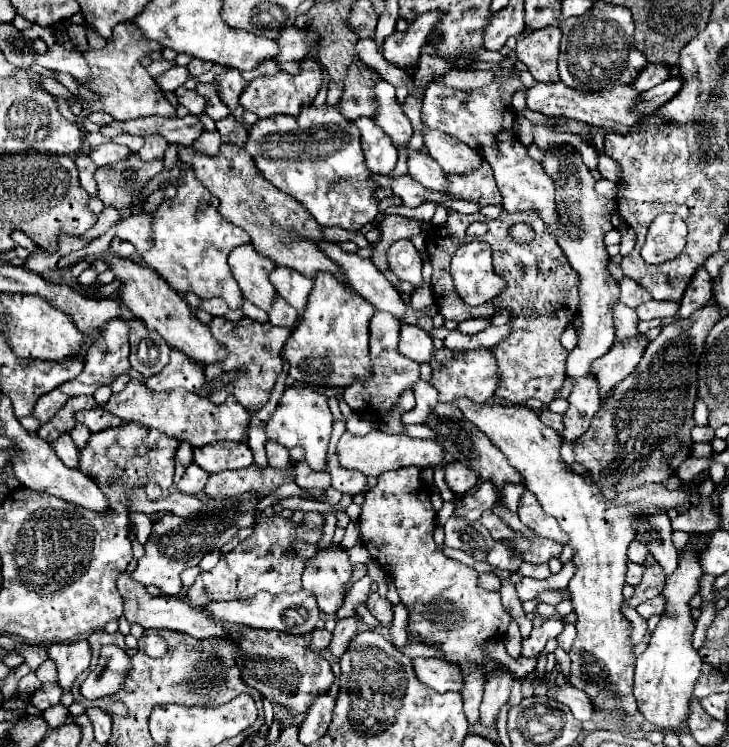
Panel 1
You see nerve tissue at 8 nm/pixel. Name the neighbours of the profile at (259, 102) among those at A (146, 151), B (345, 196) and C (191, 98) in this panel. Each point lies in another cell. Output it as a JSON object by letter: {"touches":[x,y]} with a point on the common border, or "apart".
{"A":"apart","B":{"touches":[269,115]},"C":"apart"}

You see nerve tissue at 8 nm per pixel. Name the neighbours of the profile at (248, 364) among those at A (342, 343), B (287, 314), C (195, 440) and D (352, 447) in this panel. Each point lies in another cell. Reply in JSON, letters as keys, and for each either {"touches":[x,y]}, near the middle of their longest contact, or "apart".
{"A":{"touches":[284,345]},"B":{"touches":[279,325]},"C":{"touches":[238,401]},"D":"apart"}

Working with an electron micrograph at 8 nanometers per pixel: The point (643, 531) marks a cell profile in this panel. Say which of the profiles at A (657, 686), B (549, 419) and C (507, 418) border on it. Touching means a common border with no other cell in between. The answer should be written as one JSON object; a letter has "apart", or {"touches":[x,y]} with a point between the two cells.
{"A":{"touches":[677,565]},"B":"apart","C":{"touches":[644,514]}}

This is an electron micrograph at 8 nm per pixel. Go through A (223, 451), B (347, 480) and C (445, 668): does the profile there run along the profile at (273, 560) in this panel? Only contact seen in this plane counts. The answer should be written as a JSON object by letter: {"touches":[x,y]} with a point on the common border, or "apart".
{"A":"apart","B":"apart","C":"apart"}

